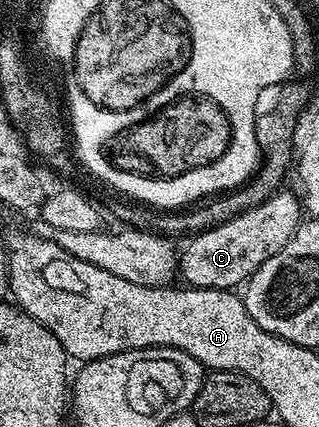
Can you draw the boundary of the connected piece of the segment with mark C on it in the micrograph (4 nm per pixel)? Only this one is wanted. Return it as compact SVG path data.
M281 190L279 192L275 192L272 197L269 198L266 202L262 202L262 206L254 206L254 210L246 210L243 212L241 216L235 216L234 218L230 218L230 222L222 222L222 226L212 227L210 231L204 231L193 235L189 240L191 240L188 246L181 252L178 256L178 270L180 276L183 276L185 280L183 280L189 287L196 288L223 288L225 290L233 289L237 287L236 284L245 283L253 273L260 268L262 262L268 261L270 258L274 256L274 254L278 253L282 250L283 246L286 246L286 243L289 242L290 238L296 232L297 228L300 227L302 223L302 205L300 202L299 195L295 191L287 192L287 190Z

